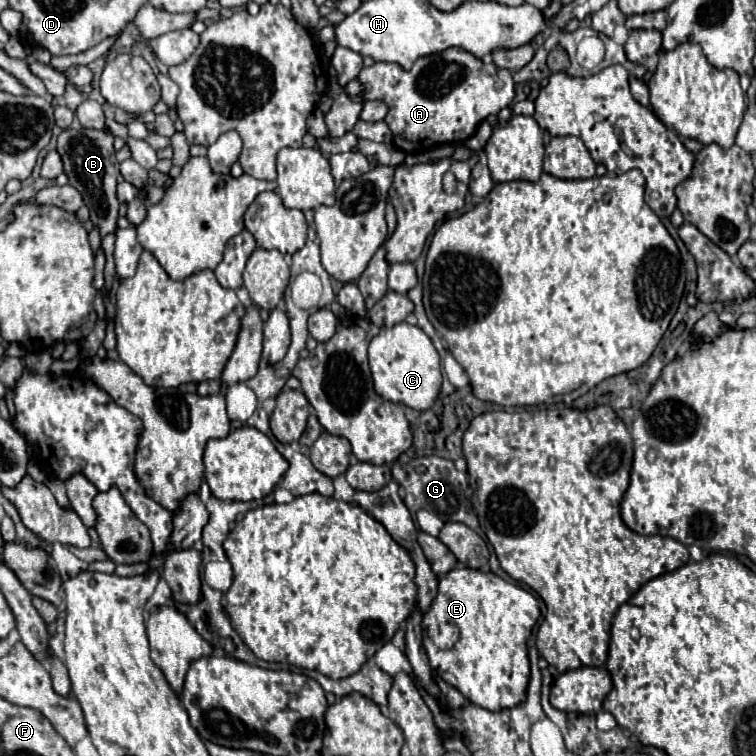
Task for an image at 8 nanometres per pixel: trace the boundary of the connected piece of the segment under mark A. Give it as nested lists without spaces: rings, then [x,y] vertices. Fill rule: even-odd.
[[[448,47],[448,51],[420,57],[410,71],[404,71],[396,63],[374,63],[372,67],[364,67],[358,77],[366,85],[364,99],[380,99],[388,105],[384,121],[394,133],[394,145],[406,153],[426,153],[444,143],[464,143],[488,115],[498,115],[504,107],[510,107],[515,96],[512,71],[496,67],[490,59],[476,59],[472,53],[460,51],[460,47]]]

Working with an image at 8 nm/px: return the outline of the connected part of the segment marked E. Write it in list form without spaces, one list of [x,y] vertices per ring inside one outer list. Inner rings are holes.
[[[456,567],[438,583],[438,595],[422,619],[424,649],[432,669],[470,703],[488,711],[526,701],[530,661],[526,641],[540,617],[538,599],[494,573]]]

